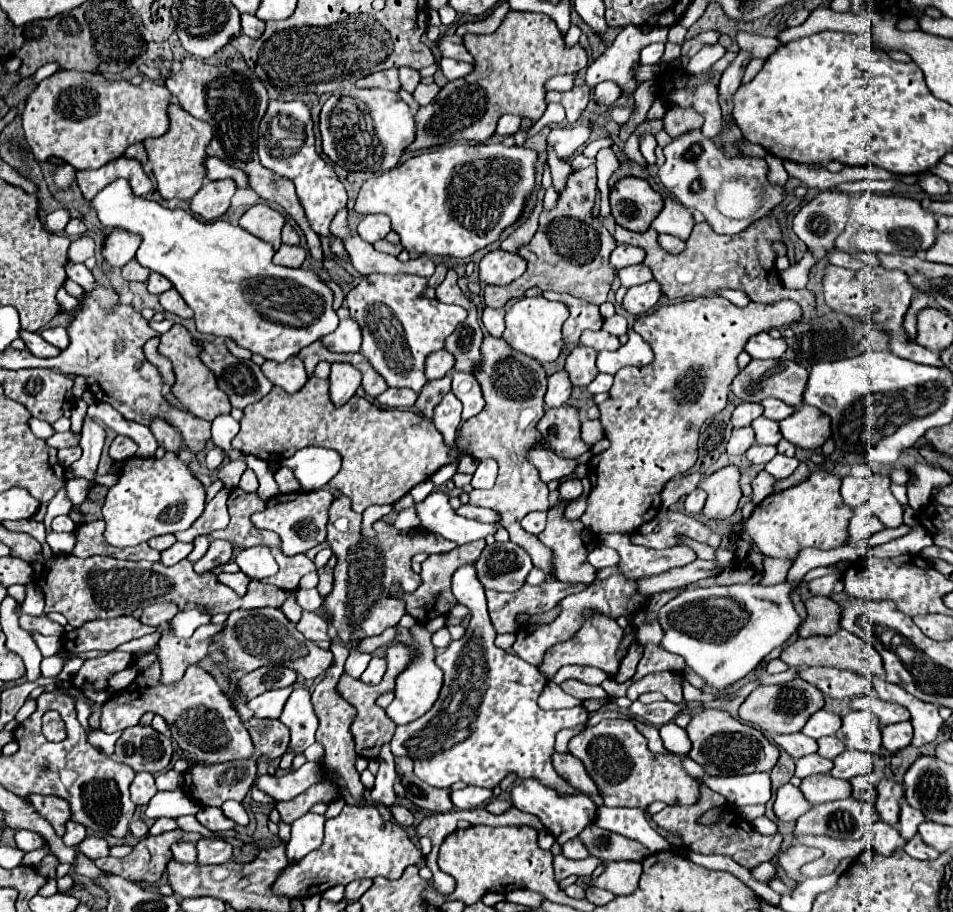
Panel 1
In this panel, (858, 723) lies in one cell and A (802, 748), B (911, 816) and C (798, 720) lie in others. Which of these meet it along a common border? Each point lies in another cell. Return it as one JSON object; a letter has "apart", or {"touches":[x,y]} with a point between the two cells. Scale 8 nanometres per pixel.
{"A":"apart","B":"apart","C":"apart"}

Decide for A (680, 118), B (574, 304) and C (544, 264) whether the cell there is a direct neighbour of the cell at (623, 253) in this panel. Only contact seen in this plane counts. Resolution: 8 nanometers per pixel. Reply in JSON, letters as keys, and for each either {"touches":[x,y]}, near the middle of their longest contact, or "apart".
{"A":"apart","B":"apart","C":{"touches":[609,257]}}

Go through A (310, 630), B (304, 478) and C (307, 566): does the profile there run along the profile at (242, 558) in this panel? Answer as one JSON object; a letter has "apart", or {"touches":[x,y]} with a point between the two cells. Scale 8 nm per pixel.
{"A":"apart","B":"apart","C":{"touches":[277,566]}}

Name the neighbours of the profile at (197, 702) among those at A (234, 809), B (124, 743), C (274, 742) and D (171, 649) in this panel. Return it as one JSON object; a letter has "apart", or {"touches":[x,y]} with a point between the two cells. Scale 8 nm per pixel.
{"A":"apart","B":{"touches":[130,726]},"C":{"touches":[250,737]},"D":{"touches":[173,683]}}

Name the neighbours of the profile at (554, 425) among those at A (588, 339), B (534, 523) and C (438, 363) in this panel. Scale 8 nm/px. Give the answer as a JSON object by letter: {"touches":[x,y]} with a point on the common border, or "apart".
{"A":"apart","B":"apart","C":"apart"}

